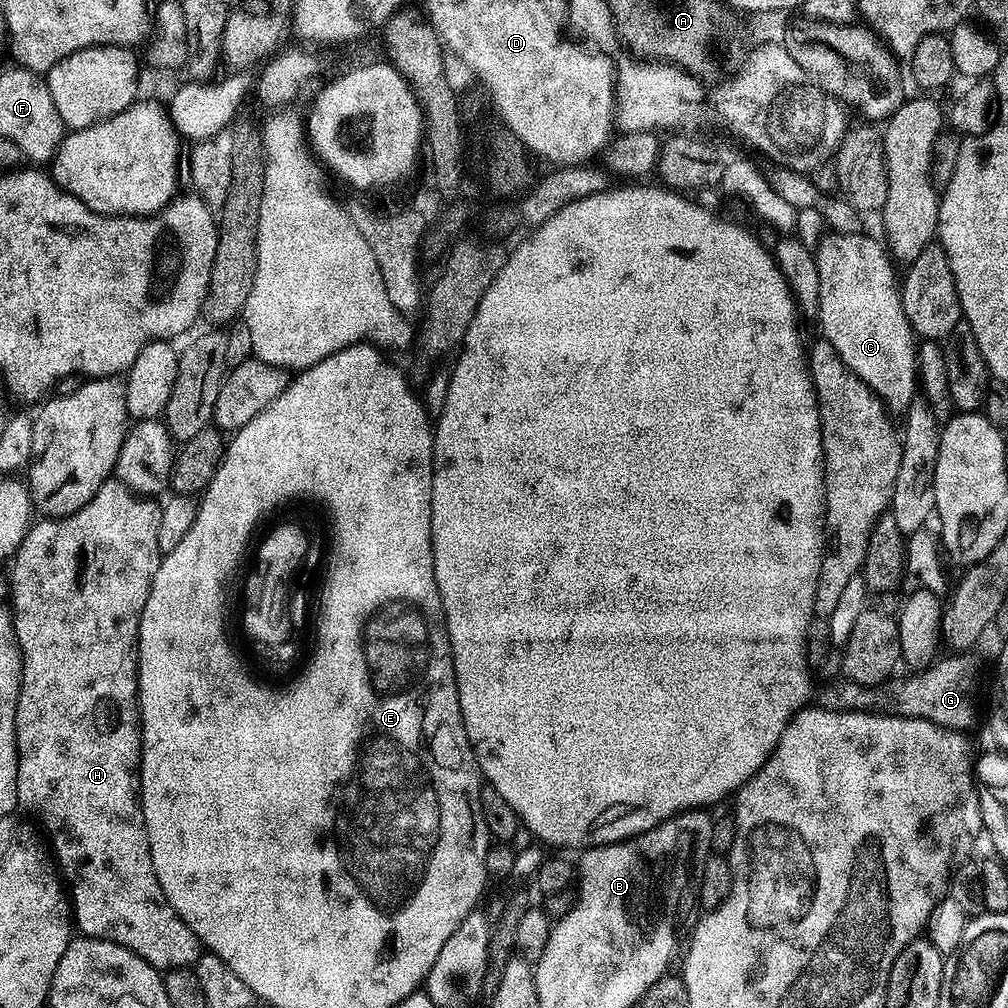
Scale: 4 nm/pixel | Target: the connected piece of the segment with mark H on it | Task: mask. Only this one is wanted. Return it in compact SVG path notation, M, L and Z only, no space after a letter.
M109 478L107 482L98 490L98 494L94 494L94 498L90 498L90 502L86 502L86 506L82 506L82 510L78 510L69 516L59 518L40 518L35 521L25 534L24 540L18 546L16 553L10 560L12 572L10 571L10 615L12 625L16 631L16 641L20 647L20 657L24 659L22 666L22 678L20 679L20 697L18 698L18 706L16 707L16 753L20 755L18 758L18 782L16 783L16 799L21 809L25 808L28 812L33 812L38 819L44 820L43 831L49 832L52 835L52 844L56 847L54 851L55 859L58 861L59 871L62 873L63 879L70 885L70 903L74 913L74 924L83 935L90 936L94 939L112 940L114 943L121 944L126 950L132 951L136 955L140 955L150 966L159 970L167 970L170 968L192 968L196 961L202 955L202 945L200 939L192 933L190 926L186 926L186 922L182 922L182 918L174 910L174 906L170 906L170 902L166 898L166 894L162 894L162 886L158 886L158 878L154 874L154 862L150 858L150 842L148 835L144 829L144 815L140 809L140 687L136 681L136 643L138 642L138 630L140 629L140 619L142 618L142 610L146 606L146 598L150 598L150 590L154 582L154 574L158 574L158 566L162 559L162 553L158 546L158 522L160 521L160 504L155 499L145 498L143 495L137 494L131 488L120 483L115 478Z

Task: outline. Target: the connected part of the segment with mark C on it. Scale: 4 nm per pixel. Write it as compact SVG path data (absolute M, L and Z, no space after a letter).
M855 232L854 234L832 234L829 235L820 244L816 252L816 265L818 266L818 282L820 283L820 309L816 318L818 323L820 323L820 328L822 331L823 339L830 342L830 346L834 346L834 350L842 358L842 362L846 362L846 366L850 369L857 378L862 382L866 382L866 386L870 386L870 390L874 395L876 395L882 403L884 403L885 408L888 409L889 413L904 414L907 412L909 407L911 407L913 401L916 399L918 394L918 377L916 374L916 335L909 325L909 319L906 318L904 303L900 297L900 289L902 287L901 281L898 279L898 272L896 272L892 267L894 267L894 261L885 245L880 244L875 240L874 237L868 236L869 234L861 234Z

